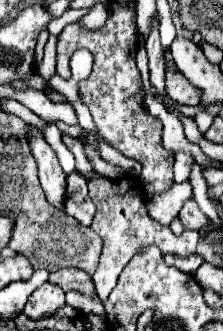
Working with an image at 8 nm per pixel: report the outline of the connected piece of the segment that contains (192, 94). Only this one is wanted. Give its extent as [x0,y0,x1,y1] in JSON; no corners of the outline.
[165,54,201,106]

